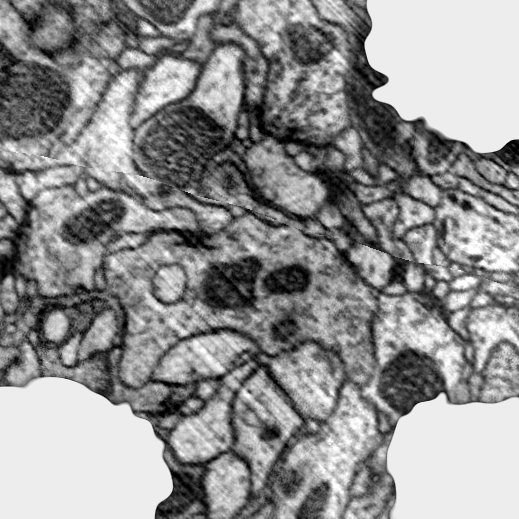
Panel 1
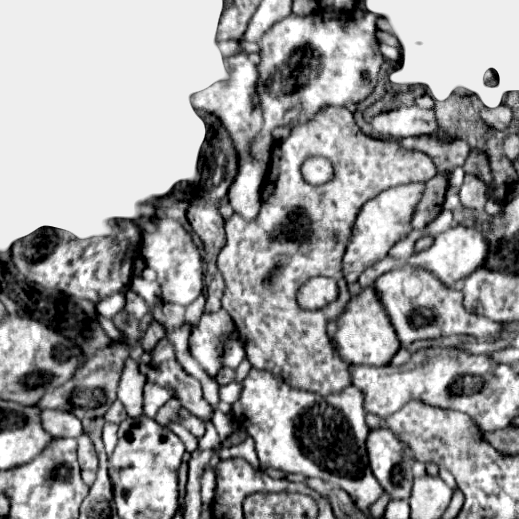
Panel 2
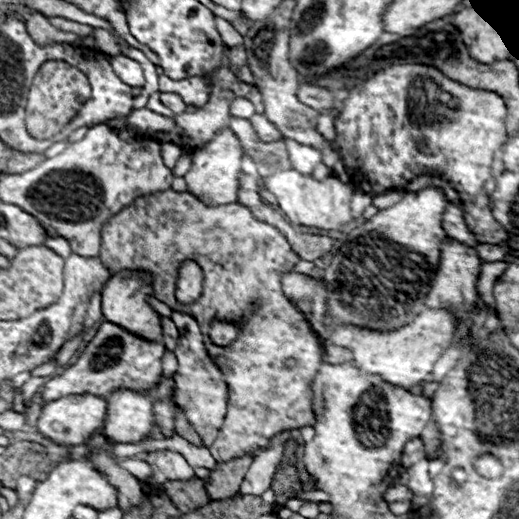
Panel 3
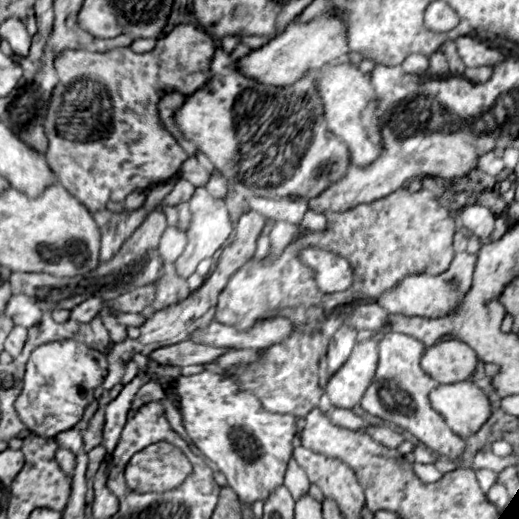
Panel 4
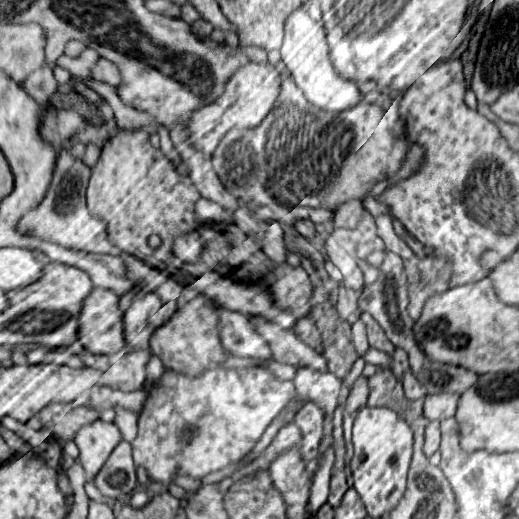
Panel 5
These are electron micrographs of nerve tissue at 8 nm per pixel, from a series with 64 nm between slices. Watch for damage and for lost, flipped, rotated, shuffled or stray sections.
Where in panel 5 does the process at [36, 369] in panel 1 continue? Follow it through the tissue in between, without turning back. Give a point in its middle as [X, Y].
[17, 49]

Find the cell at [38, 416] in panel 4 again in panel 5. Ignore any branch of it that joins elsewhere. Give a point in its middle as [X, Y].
[383, 451]

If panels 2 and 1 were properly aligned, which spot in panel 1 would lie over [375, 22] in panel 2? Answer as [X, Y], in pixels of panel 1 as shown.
[11, 281]

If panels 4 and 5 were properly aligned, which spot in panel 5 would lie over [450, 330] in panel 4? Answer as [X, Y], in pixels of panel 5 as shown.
[41, 242]

